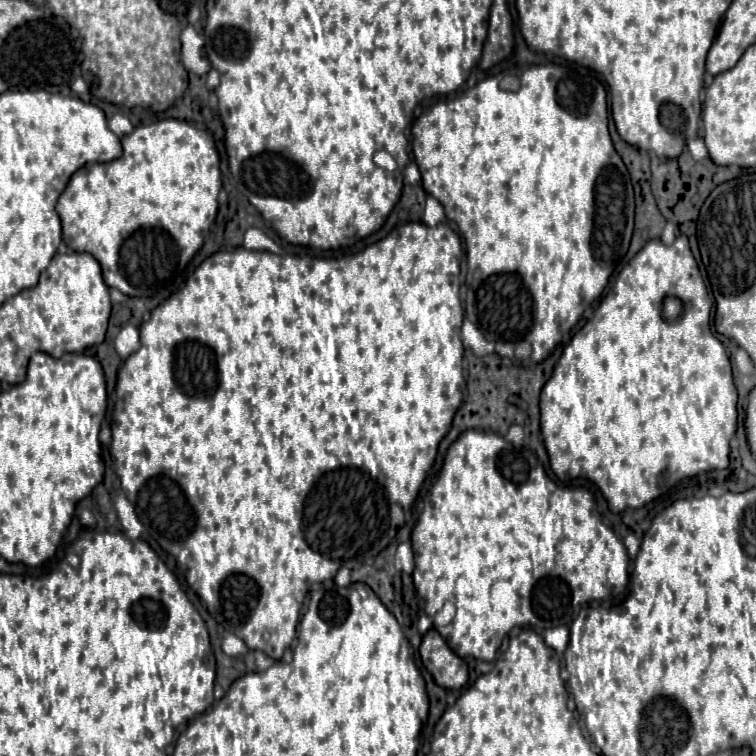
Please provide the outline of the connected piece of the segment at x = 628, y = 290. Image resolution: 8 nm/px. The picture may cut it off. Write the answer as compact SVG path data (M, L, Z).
M678 236L672 246L664 246L660 240L650 240L630 262L628 266L618 274L614 288L606 294L606 298L600 302L600 306L594 312L594 318L588 320L570 340L570 344L564 348L552 378L544 384L540 394L540 428L542 436L546 434L544 446L550 456L550 466L558 480L572 482L578 478L594 482L602 496L608 502L608 508L612 512L624 512L626 508L642 508L648 502L660 498L670 488L680 484L684 478L694 478L704 472L712 470L726 470L730 464L730 440L736 436L738 430L738 392L732 380L732 368L730 358L722 346L722 342L712 334L710 330L710 310L712 302L708 298L706 286L702 282L698 264L690 252L690 244L686 236Z

